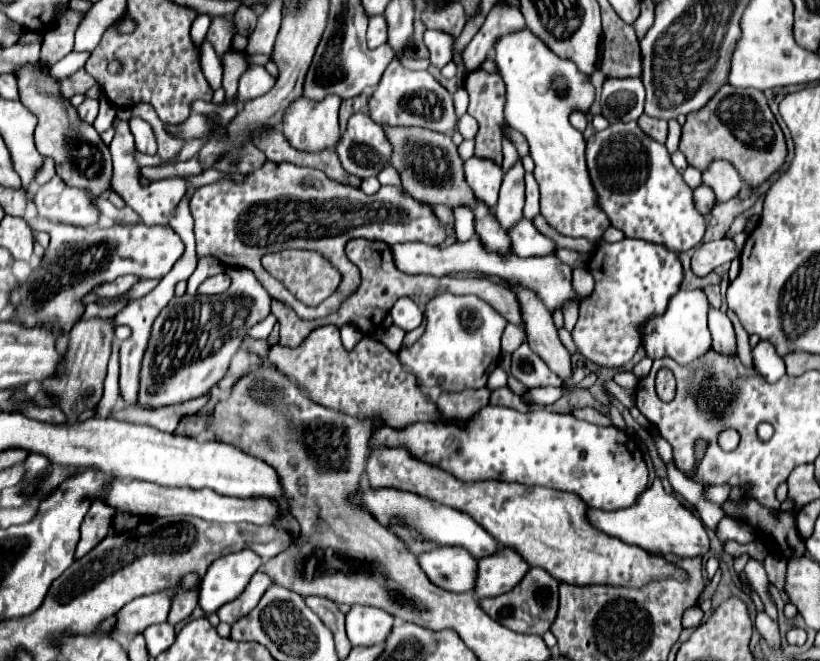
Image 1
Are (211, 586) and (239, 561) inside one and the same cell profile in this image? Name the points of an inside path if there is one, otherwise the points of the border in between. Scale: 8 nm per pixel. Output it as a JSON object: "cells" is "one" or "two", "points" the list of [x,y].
{"cells":"one","points":[[231,561]]}

